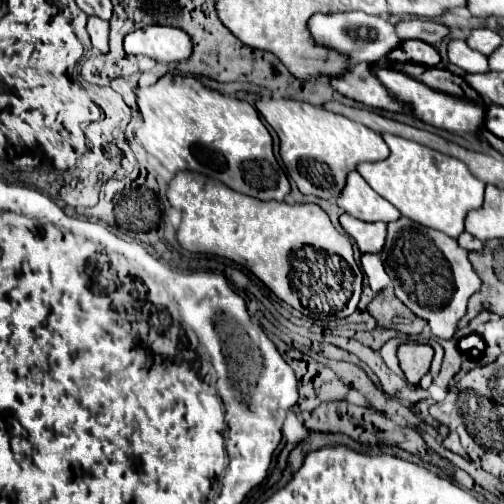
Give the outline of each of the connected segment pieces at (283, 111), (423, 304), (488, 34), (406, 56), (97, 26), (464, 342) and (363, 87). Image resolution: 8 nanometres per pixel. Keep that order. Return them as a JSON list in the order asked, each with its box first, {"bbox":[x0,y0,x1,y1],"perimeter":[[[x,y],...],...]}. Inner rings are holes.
[{"bbox":[256,100,390,200],"perimeter":[[[258,100],[256,110],[276,130],[280,138],[280,158],[302,194],[314,194],[324,200],[336,200],[346,186],[348,172],[360,162],[386,160],[390,150],[382,136],[364,124],[352,122],[342,114],[298,100]],[[326,166],[330,170],[326,170]]]},{"bbox":[380,218,482,338],"perimeter":[[[400,218],[388,224],[388,238],[380,258],[392,278],[394,294],[416,316],[424,318],[438,338],[452,338],[458,320],[466,314],[468,298],[482,288],[482,280],[468,260],[468,250],[438,230],[420,226],[410,218]]]},{"bbox":[466,28,502,56],"perimeter":[[[476,28],[476,30],[470,30],[470,36],[466,38],[466,42],[472,50],[478,50],[488,56],[488,52],[492,52],[492,48],[496,48],[496,44],[500,44],[502,38],[494,30]]]},{"bbox":[390,40,440,66],"perimeter":[[[402,40],[390,54],[390,60],[412,60],[424,66],[436,66],[440,62],[440,54],[432,44],[426,44],[422,40]]]},{"bbox":[88,16,108,52],"perimeter":[[[88,16],[88,34],[92,40],[92,46],[100,52],[108,52],[108,22],[96,16]]]},{"bbox":[458,334,486,358],"perimeter":[[[470,334],[470,336],[458,340],[458,350],[470,358],[476,358],[478,354],[482,354],[484,348],[486,348],[486,344],[478,334]]]},{"bbox":[330,62,408,112],"perimeter":[[[356,62],[346,70],[346,74],[330,76],[330,86],[338,90],[342,96],[362,102],[366,106],[392,112],[408,112],[404,106],[396,104],[392,96],[388,96],[388,90],[380,82],[376,82],[370,64]]]}]

